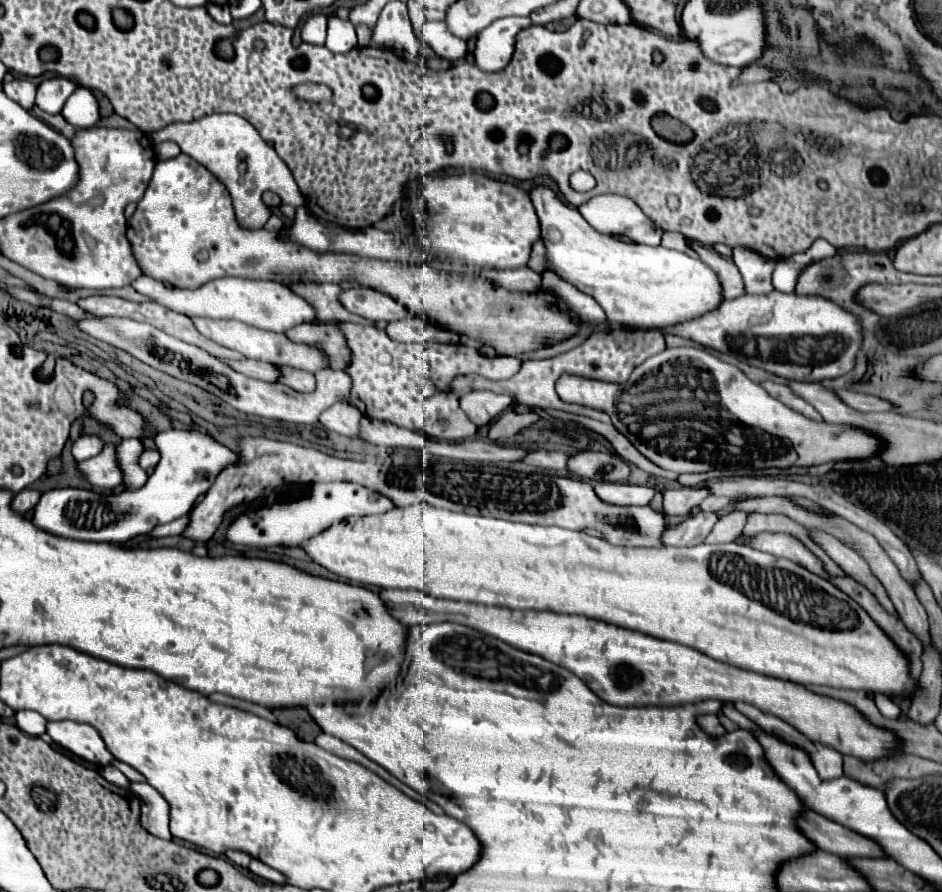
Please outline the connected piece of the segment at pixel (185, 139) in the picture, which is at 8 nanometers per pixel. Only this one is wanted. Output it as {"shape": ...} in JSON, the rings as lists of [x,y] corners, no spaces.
{"shape":[[[215,113],[191,123],[171,123],[161,131],[151,133],[151,143],[161,143],[161,141],[175,141],[183,153],[197,159],[201,165],[205,165],[225,183],[225,187],[233,197],[235,215],[243,227],[247,225],[247,229],[259,229],[271,217],[269,207],[261,201],[261,195],[265,191],[277,194],[282,203],[294,207],[305,204],[305,198],[299,191],[291,171],[283,163],[283,159],[275,153],[271,145],[267,145],[261,139],[255,127],[249,125],[239,115]]]}

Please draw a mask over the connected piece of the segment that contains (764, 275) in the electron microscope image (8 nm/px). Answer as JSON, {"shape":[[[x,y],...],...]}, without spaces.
{"shape":[[[747,247],[733,249],[733,261],[739,267],[747,293],[771,293],[771,273],[775,269],[775,261],[757,255]]]}

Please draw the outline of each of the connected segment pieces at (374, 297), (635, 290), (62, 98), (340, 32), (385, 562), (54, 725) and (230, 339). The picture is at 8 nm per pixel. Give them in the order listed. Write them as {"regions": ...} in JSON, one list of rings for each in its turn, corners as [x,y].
{"regions":[[[[353,287],[353,289],[341,291],[339,303],[349,313],[365,317],[373,323],[391,323],[401,317],[413,315],[403,305],[393,301],[391,297],[387,297],[379,291],[373,291],[373,289],[365,289],[365,287]]],[[[535,187],[531,191],[531,201],[541,221],[541,239],[547,247],[545,255],[545,271],[555,271],[563,281],[575,285],[585,295],[591,295],[607,313],[609,321],[627,323],[637,327],[667,327],[675,323],[683,323],[695,319],[707,311],[713,311],[721,303],[721,285],[715,275],[703,261],[691,259],[685,253],[665,249],[665,247],[649,247],[639,243],[625,243],[611,235],[603,235],[595,231],[577,209],[571,209],[559,201],[559,197],[549,187]]],[[[47,79],[37,89],[37,107],[45,113],[61,113],[69,95],[77,89],[77,85],[69,79]]],[[[331,15],[327,19],[327,41],[325,47],[333,53],[347,53],[357,47],[357,35],[355,27],[349,19],[341,19],[337,15]]],[[[409,505],[409,507],[395,507],[387,513],[369,515],[369,517],[347,517],[347,521],[339,521],[339,525],[331,525],[331,529],[325,529],[319,533],[319,537],[311,537],[311,541],[303,541],[299,545],[311,561],[325,567],[327,571],[335,573],[341,579],[347,579],[355,585],[365,587],[379,587],[379,589],[417,589],[431,597],[439,599],[453,599],[453,601],[467,601],[467,603],[483,603],[483,605],[499,605],[507,609],[549,609],[553,613],[571,613],[571,615],[585,615],[599,621],[609,621],[613,625],[639,631],[657,639],[673,641],[687,645],[691,649],[697,649],[717,661],[751,669],[761,675],[801,683],[801,685],[829,685],[829,687],[841,687],[841,689],[863,689],[867,693],[883,693],[883,695],[907,695],[915,693],[917,683],[909,675],[909,661],[907,657],[897,649],[897,645],[877,627],[877,623],[839,587],[831,585],[829,581],[809,573],[801,565],[787,561],[787,559],[775,559],[769,553],[755,551],[747,545],[735,545],[735,543],[723,543],[723,545],[695,545],[695,547],[651,547],[651,549],[629,549],[629,547],[615,547],[609,545],[603,539],[591,537],[581,531],[567,531],[559,527],[539,527],[539,525],[525,525],[525,523],[511,523],[495,517],[481,517],[481,515],[463,515],[447,509],[439,509],[433,505]]],[[[49,721],[47,735],[63,749],[99,767],[107,767],[115,759],[99,731],[91,725],[75,721]]],[[[193,317],[191,321],[199,329],[199,333],[203,333],[205,337],[213,339],[215,343],[219,343],[223,347],[239,351],[249,359],[259,359],[259,361],[267,361],[273,365],[289,365],[289,367],[311,371],[311,373],[319,371],[319,369],[327,369],[327,361],[325,361],[321,351],[317,351],[305,343],[293,343],[283,333],[263,331],[263,329],[245,325],[239,321],[217,321],[217,319],[207,319],[207,317]]]]}

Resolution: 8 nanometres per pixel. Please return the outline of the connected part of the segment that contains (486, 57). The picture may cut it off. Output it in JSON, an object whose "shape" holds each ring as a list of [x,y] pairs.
{"shape":[[[505,17],[493,21],[477,37],[475,61],[483,71],[505,69],[511,61],[515,37],[531,25],[529,17]]]}

